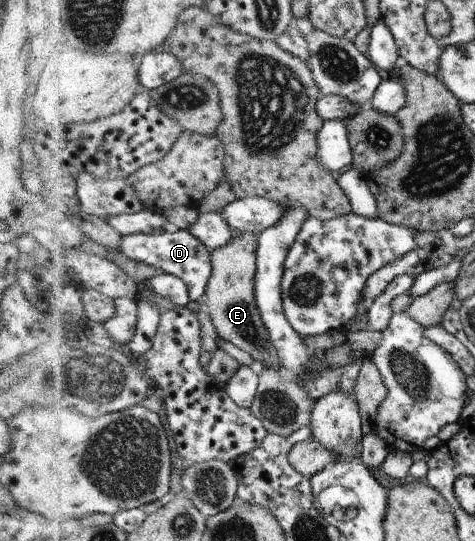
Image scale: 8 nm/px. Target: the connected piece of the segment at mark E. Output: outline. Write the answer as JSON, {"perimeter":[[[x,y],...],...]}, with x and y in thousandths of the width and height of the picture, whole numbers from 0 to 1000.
{"perimeter":[[[512,429],[482,451],[446,468],[451,505],[438,530],[432,571],[451,591],[459,617],[474,628],[528,652],[543,678],[589,675],[589,654],[568,627],[566,612],[539,560],[539,506],[547,434],[541,429]]]}

